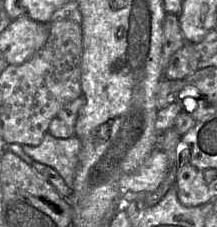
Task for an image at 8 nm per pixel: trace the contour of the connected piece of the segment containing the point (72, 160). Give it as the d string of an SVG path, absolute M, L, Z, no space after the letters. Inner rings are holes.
M46 132L39 145L21 147L34 161L56 170L66 185L72 189L81 148L80 140L76 136L60 139Z

